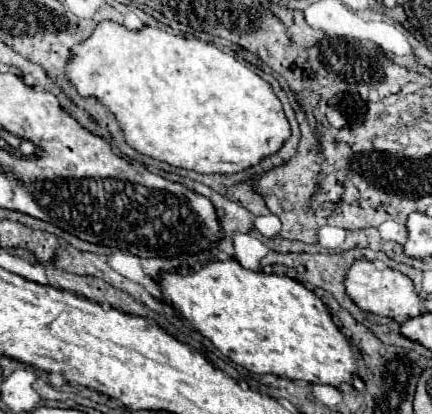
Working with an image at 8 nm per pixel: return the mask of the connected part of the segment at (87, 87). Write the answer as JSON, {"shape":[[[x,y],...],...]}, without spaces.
{"shape":[[[102,21],[96,31],[80,45],[76,45],[72,49],[72,61],[66,65],[66,73],[70,77],[70,81],[74,83],[74,87],[78,89],[78,93],[82,97],[96,97],[102,101],[102,105],[106,105],[118,119],[118,123],[122,125],[124,129],[124,137],[128,141],[130,147],[134,147],[138,153],[146,155],[146,157],[152,157],[152,159],[158,159],[158,161],[164,161],[168,165],[174,165],[174,167],[182,167],[182,169],[190,169],[190,171],[196,171],[196,173],[220,173],[220,175],[230,175],[230,173],[240,173],[240,171],[248,171],[250,167],[258,165],[262,159],[278,153],[282,149],[282,145],[290,139],[290,123],[286,119],[286,113],[282,109],[282,103],[280,99],[276,97],[276,93],[272,91],[270,83],[264,81],[260,75],[256,75],[246,63],[240,63],[238,59],[234,59],[232,55],[226,55],[224,51],[216,49],[214,45],[210,43],[202,43],[198,39],[186,39],[186,37],[180,37],[180,35],[170,35],[158,27],[144,27],[140,31],[130,31],[126,29],[124,25],[120,23],[114,23],[114,21]]]}

